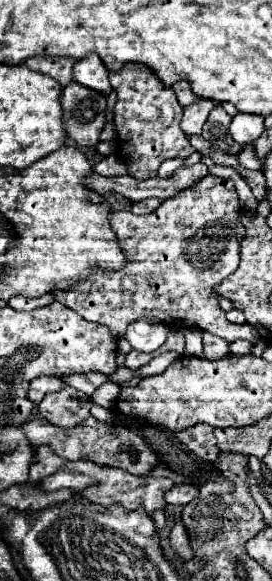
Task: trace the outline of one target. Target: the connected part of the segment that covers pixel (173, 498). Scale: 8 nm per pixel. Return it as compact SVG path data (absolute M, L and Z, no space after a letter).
M176 485L170 491L166 491L164 499L166 499L166 503L172 503L172 505L186 505L194 497L198 497L198 493L200 493L200 489L196 485Z

